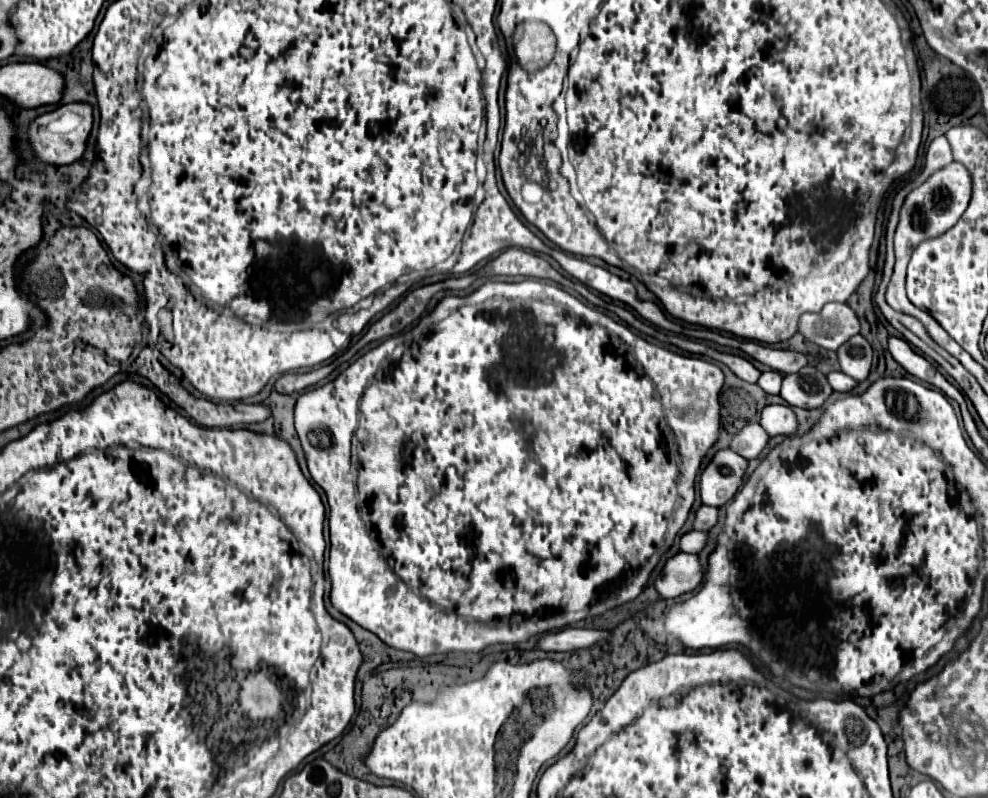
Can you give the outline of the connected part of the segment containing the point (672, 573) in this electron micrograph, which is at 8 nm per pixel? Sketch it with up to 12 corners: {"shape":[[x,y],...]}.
{"shape":[[676,554],[656,578],[664,600],[692,592],[704,578],[696,554]]}

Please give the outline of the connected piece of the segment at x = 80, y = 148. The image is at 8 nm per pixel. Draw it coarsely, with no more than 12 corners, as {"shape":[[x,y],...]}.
{"shape":[[64,104],[28,130],[46,164],[72,164],[86,152],[92,106]]}

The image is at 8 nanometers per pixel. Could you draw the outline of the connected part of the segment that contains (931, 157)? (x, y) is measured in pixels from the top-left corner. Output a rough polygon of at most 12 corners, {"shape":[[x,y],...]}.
{"shape":[[946,136],[932,140],[926,166],[914,186],[926,182],[934,172],[952,162]]}

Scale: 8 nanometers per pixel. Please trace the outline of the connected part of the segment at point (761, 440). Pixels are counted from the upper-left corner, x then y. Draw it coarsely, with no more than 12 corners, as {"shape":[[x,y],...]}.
{"shape":[[758,422],[734,436],[730,448],[752,460],[770,440]]}

